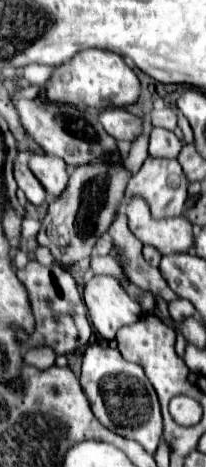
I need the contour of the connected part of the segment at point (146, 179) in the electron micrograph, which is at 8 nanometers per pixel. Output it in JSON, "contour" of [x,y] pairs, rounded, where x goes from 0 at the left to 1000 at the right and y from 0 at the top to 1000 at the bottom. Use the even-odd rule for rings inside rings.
{"contour":[[[714,338],[684,355],[684,364],[665,368],[665,377],[646,373],[626,394],[617,394],[617,411],[607,424],[694,424],[723,437],[733,463],[752,467],[820,467],[820,463],[879,463],[879,450],[898,441],[908,428],[908,398],[917,385],[898,381],[879,355],[859,343],[752,343],[752,338]]]}

